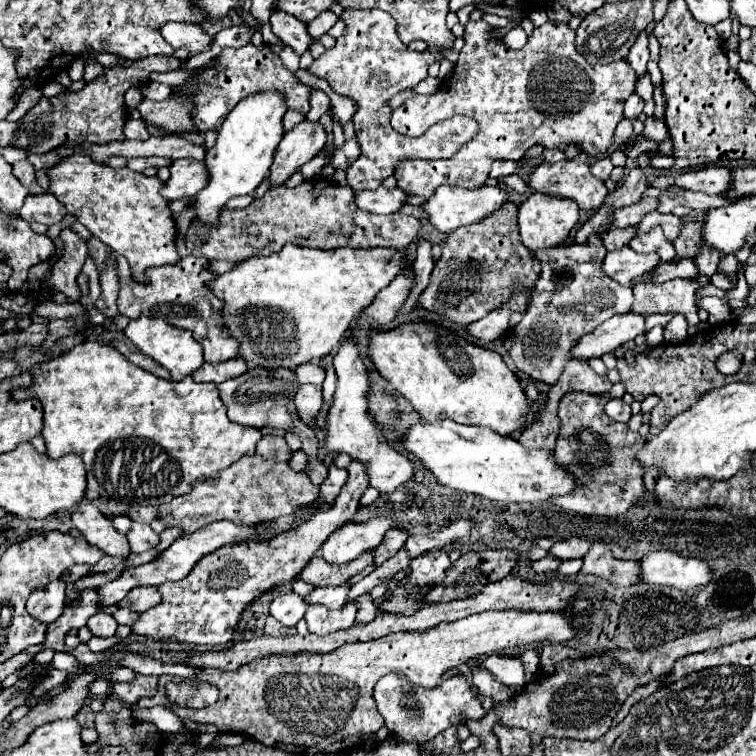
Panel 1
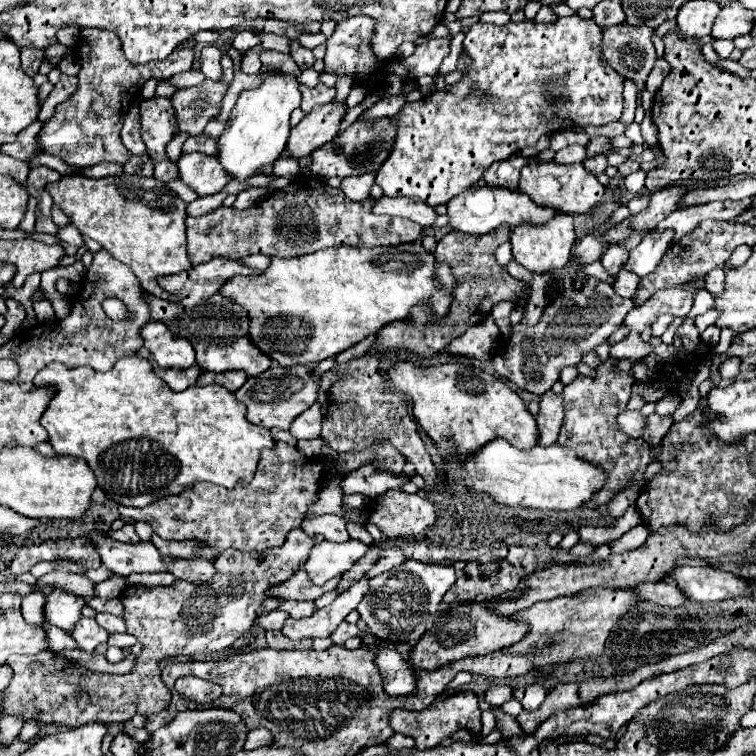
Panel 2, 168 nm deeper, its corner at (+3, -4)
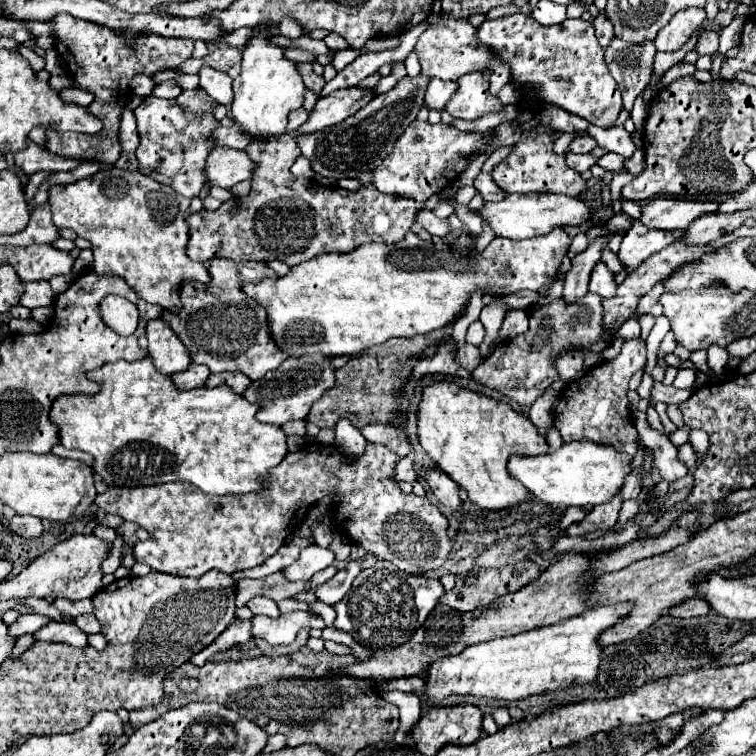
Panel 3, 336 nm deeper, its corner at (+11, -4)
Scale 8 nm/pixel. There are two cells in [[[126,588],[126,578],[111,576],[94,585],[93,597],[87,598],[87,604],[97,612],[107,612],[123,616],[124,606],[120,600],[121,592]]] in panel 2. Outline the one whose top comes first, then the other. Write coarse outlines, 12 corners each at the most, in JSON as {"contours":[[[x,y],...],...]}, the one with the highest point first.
{"contours":[[[111,576],[94,585],[93,597],[109,601],[121,596],[126,578]],[[99,597],[87,598],[87,604],[97,612],[123,616],[120,597],[102,601]]]}

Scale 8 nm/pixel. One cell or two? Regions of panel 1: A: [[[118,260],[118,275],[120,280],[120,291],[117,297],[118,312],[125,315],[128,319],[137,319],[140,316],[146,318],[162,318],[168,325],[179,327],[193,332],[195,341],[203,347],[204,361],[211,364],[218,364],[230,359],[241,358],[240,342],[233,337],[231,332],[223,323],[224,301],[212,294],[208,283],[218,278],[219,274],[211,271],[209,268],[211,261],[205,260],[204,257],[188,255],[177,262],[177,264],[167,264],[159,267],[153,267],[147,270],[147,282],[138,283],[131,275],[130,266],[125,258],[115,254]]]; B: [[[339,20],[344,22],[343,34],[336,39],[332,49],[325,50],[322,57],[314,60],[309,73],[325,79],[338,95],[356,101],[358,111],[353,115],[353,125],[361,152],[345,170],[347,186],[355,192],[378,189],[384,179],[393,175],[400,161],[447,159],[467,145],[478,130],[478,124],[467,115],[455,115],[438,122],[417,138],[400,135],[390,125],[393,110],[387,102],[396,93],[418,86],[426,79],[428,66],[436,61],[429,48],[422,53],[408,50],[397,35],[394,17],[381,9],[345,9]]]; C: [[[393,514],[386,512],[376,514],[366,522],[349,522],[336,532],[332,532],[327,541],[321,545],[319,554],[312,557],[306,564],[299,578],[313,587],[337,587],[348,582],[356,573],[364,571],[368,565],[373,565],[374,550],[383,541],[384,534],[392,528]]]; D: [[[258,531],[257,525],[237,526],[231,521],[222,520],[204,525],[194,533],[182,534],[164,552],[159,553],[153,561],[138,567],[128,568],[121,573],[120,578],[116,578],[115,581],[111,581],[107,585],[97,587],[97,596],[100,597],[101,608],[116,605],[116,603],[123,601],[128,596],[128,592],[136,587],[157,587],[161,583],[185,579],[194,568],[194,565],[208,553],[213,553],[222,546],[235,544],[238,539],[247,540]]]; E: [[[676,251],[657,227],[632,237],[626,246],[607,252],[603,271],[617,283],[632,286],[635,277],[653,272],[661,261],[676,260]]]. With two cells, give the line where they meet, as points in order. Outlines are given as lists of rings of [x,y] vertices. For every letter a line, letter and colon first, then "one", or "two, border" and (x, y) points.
A: one
B: one
C: two, border (373, 550), (367, 550), (353, 560), (343, 564), (332, 564), (319, 553)
D: one
E: two, border (626, 246), (641, 253), (654, 251), (661, 260)

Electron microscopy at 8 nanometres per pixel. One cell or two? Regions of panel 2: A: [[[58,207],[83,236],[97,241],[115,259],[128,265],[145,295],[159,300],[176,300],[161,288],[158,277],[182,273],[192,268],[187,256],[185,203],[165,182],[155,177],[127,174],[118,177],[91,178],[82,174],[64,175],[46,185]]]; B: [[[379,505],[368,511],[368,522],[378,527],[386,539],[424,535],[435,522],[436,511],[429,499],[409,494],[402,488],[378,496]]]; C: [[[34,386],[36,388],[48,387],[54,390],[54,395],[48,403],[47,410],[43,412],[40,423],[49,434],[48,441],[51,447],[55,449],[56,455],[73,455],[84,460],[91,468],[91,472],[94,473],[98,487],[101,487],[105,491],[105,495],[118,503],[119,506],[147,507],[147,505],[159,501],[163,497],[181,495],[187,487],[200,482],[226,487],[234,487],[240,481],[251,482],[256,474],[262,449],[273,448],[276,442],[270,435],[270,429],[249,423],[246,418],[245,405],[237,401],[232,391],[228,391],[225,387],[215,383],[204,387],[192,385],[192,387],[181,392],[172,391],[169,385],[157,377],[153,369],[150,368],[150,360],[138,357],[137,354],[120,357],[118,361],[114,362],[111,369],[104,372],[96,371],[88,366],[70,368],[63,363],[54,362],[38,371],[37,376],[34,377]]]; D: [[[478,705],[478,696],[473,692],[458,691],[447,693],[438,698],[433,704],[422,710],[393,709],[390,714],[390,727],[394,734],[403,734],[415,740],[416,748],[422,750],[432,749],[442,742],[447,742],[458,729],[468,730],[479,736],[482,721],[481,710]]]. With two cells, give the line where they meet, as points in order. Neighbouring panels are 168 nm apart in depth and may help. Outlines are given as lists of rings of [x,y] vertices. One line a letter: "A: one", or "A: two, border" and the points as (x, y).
A: one
B: one
C: one
D: one

